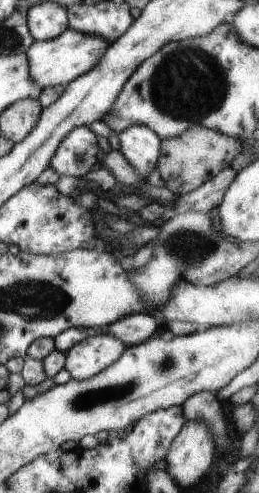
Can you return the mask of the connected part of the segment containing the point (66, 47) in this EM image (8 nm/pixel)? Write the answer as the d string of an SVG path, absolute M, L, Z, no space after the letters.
M72 28L63 31L58 37L49 39L48 41L36 41L30 45L26 51L28 57L28 73L32 77L32 81L38 87L54 87L54 85L62 85L64 88L78 79L81 75L88 73L90 69L94 69L94 65L102 59L102 55L106 53L108 46L112 45L110 41L104 41L98 35L86 35Z

